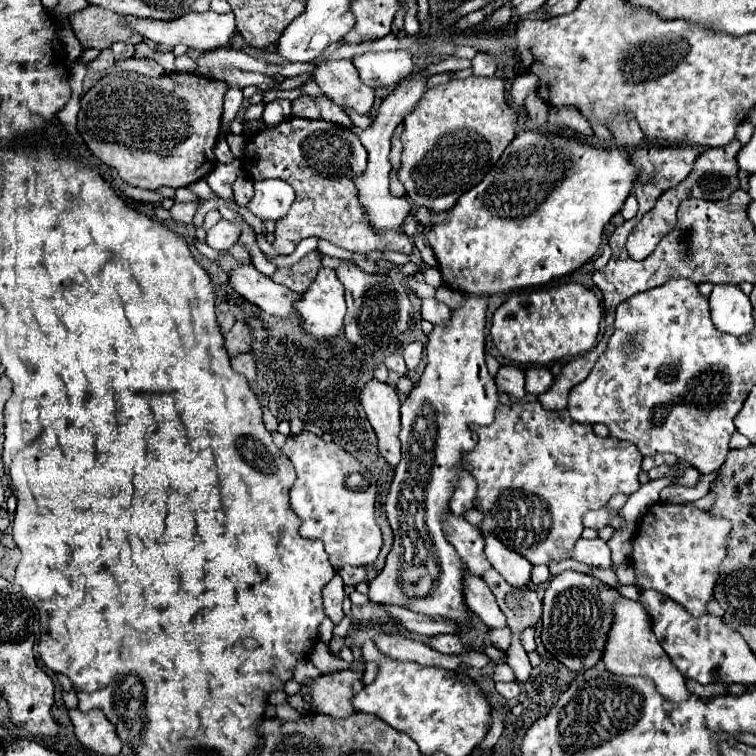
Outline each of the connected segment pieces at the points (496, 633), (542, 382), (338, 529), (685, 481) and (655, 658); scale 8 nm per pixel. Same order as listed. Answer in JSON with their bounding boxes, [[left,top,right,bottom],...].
[[488,628,510,652],[524,366,554,396],[282,430,382,570],[672,468,700,486],[602,598,690,702]]

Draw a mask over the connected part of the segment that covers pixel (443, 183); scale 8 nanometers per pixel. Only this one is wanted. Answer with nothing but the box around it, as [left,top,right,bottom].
[398,76,518,212]

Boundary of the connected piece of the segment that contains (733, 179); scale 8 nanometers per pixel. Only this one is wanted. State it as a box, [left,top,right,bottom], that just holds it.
[676,138,742,200]

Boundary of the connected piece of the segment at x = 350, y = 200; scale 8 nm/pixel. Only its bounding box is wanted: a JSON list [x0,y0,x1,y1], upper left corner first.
[242,116,414,254]

